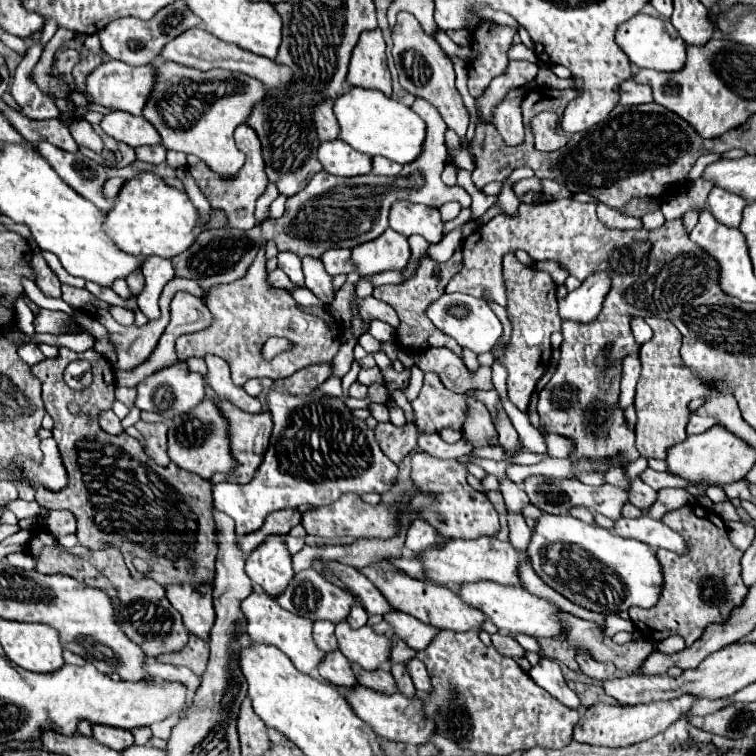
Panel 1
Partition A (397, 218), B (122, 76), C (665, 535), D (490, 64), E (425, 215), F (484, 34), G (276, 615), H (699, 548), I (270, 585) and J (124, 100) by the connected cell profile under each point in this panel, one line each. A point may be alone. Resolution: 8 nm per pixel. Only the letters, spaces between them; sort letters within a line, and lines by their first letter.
A E
B J
C
D F
G
H
I

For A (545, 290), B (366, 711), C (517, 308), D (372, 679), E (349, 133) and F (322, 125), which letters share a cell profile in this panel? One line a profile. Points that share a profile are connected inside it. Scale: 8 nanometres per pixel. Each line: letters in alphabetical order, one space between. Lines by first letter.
A C
B
D
E
F

